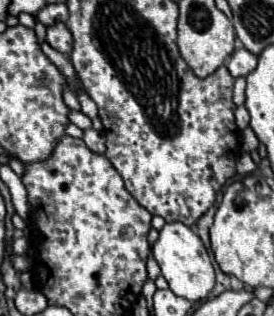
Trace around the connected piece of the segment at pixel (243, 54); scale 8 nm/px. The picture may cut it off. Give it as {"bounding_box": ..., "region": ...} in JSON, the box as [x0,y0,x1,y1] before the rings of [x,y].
{"bounding_box":[226,48,258,78],"region":[[[240,48],[232,52],[232,56],[226,60],[226,66],[234,78],[240,78],[240,76],[248,76],[256,68],[256,62],[258,62],[258,56]]]}

